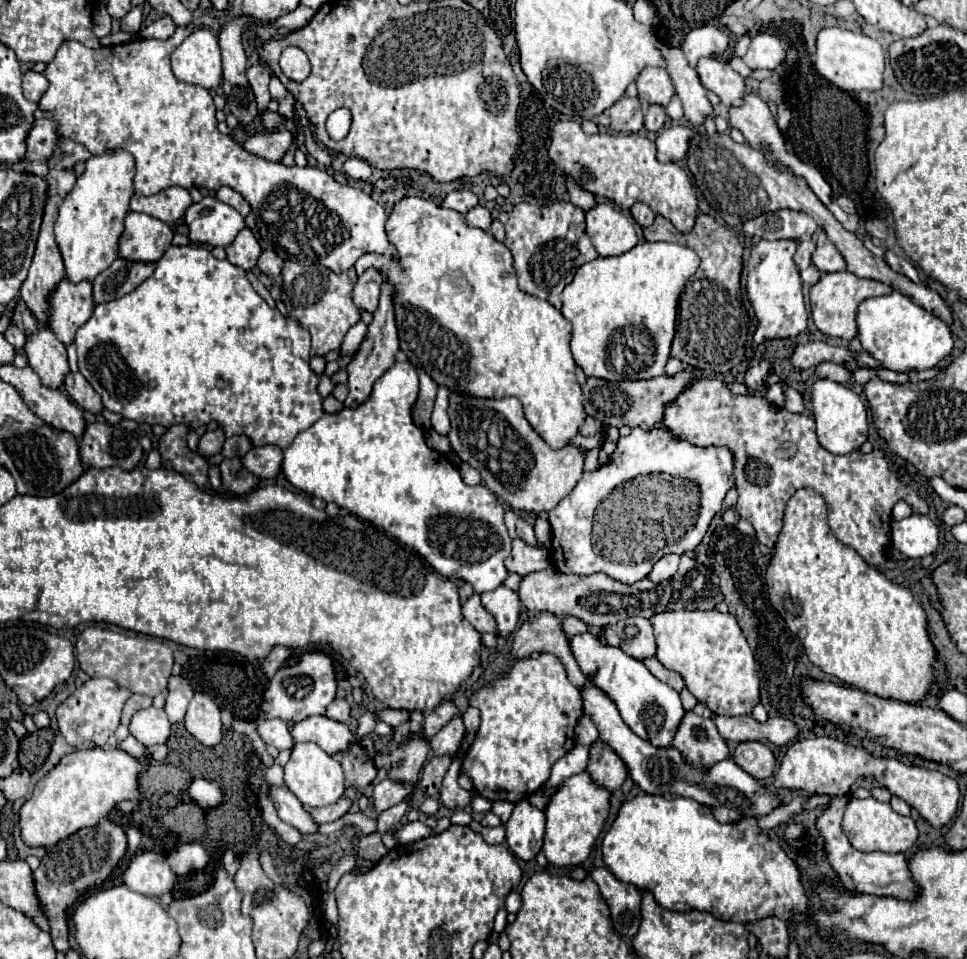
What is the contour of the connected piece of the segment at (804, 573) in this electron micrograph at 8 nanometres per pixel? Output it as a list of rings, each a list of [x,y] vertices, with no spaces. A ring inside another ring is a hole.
[[[808,487],[798,489],[788,501],[782,521],[784,525],[766,571],[768,599],[786,621],[788,629],[800,637],[808,659],[824,673],[834,675],[860,691],[906,703],[920,701],[928,693],[936,653],[926,633],[926,615],[912,593],[906,587],[888,581],[854,549],[842,545],[830,533],[826,523],[826,503],[820,493]]]

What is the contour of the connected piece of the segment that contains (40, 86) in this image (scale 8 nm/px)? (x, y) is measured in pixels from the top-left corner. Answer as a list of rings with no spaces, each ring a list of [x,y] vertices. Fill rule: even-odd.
[[[26,71],[24,79],[22,79],[22,89],[24,89],[24,97],[32,103],[38,103],[42,99],[42,95],[48,89],[48,81],[42,73],[34,73],[34,71]]]

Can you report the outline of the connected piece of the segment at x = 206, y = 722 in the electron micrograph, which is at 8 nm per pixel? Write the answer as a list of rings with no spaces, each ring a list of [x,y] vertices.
[[[194,693],[184,717],[184,725],[188,733],[206,747],[216,745],[222,739],[220,709],[204,693]]]

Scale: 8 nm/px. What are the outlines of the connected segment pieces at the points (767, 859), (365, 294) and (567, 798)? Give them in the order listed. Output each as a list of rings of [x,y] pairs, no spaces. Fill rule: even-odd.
[[[638,795],[624,801],[618,815],[604,835],[602,841],[602,861],[620,879],[642,891],[652,891],[660,907],[670,911],[706,911],[718,919],[730,919],[738,923],[758,921],[766,915],[778,913],[786,923],[792,921],[792,911],[796,911],[794,921],[804,919],[802,911],[810,905],[806,889],[800,881],[800,871],[796,863],[784,853],[784,849],[770,841],[756,827],[754,817],[744,817],[738,823],[718,823],[710,809],[688,797],[676,797],[666,801],[662,795]]]
[[[368,269],[364,271],[362,277],[358,277],[358,283],[354,287],[354,305],[358,309],[374,313],[378,307],[378,295],[380,295],[380,285],[382,285],[382,275],[378,269]]]
[[[586,771],[572,775],[558,787],[558,791],[550,797],[550,803],[544,811],[546,813],[546,837],[544,837],[542,851],[552,865],[574,867],[586,861],[608,817],[608,809],[610,809],[608,799],[610,799],[610,791],[594,785]]]

